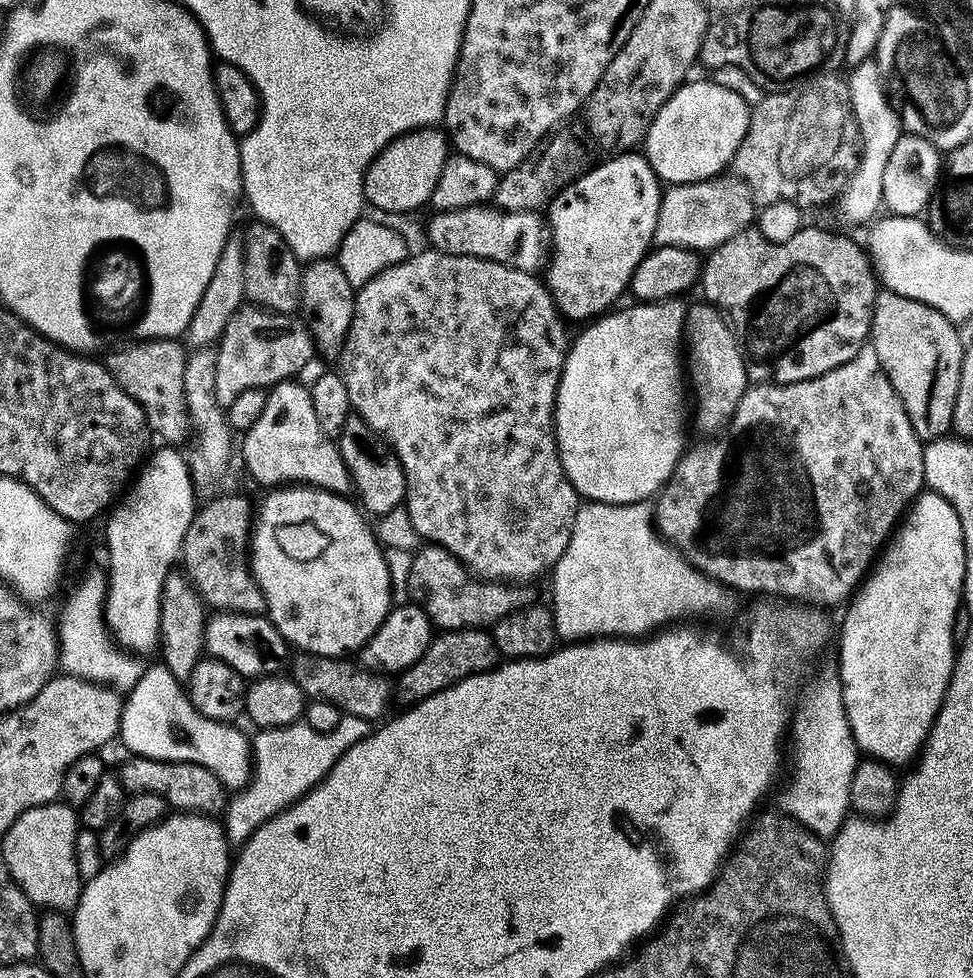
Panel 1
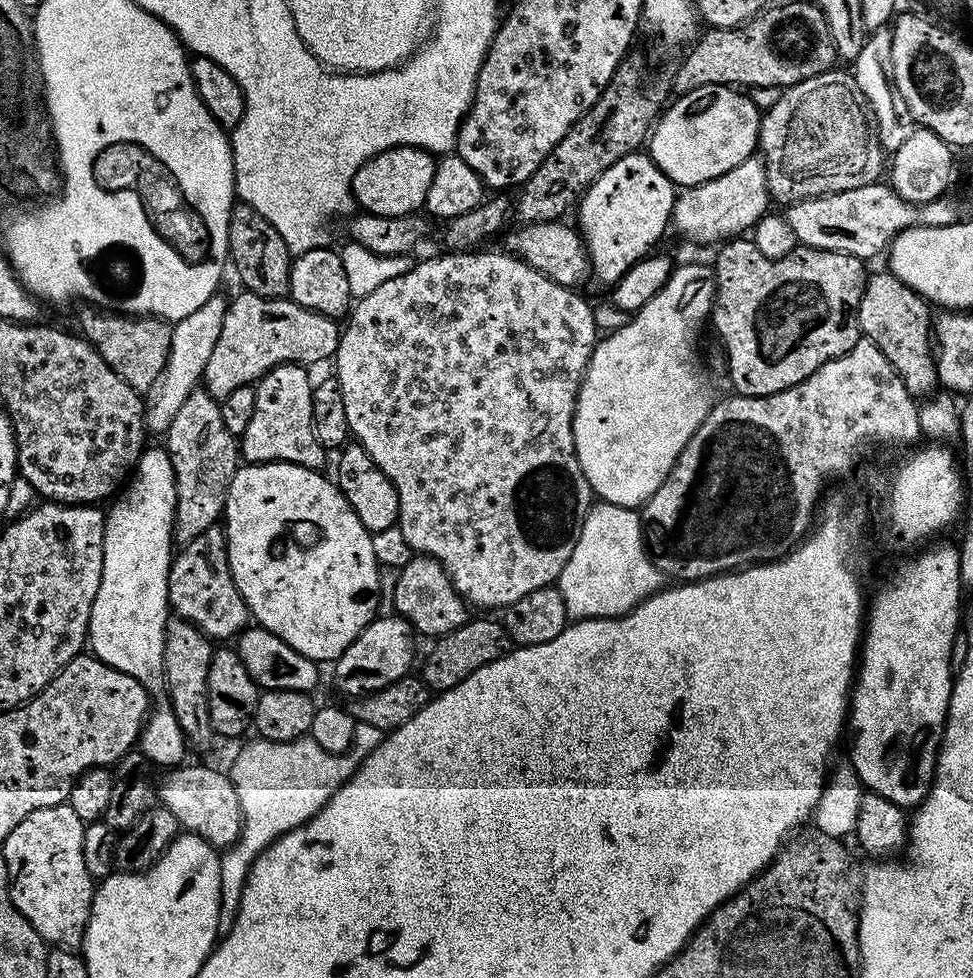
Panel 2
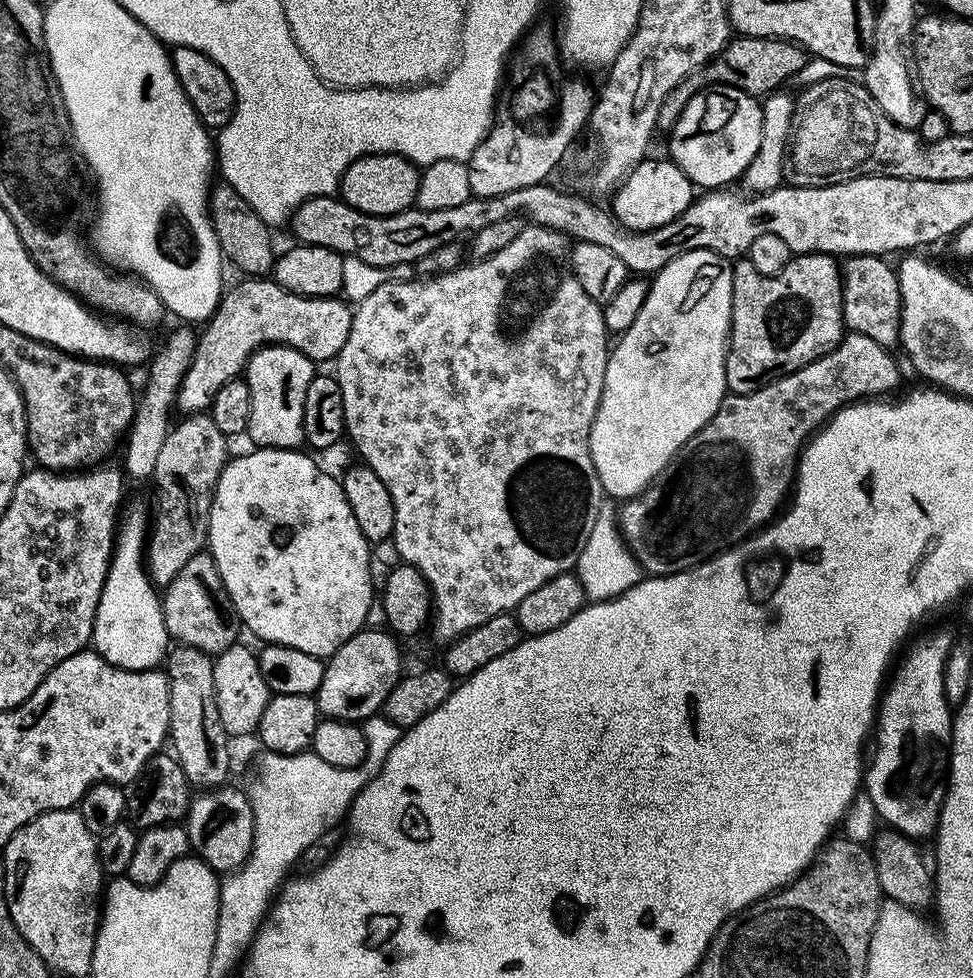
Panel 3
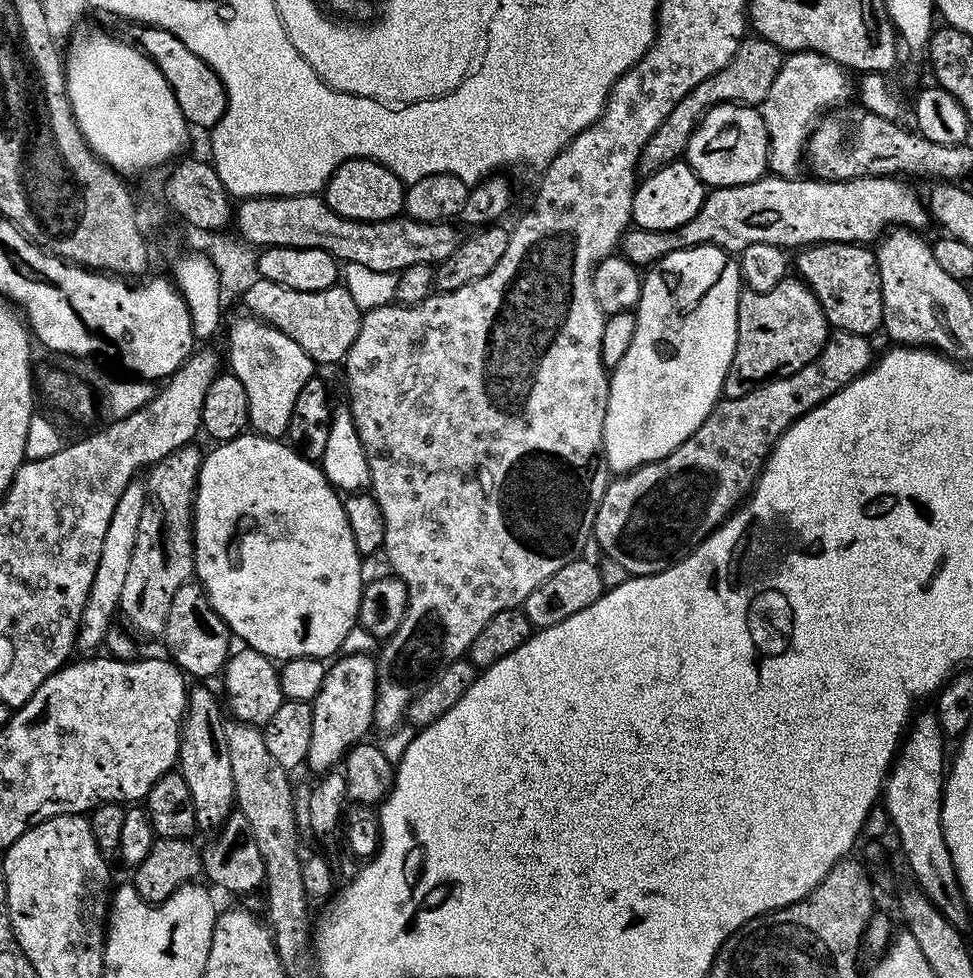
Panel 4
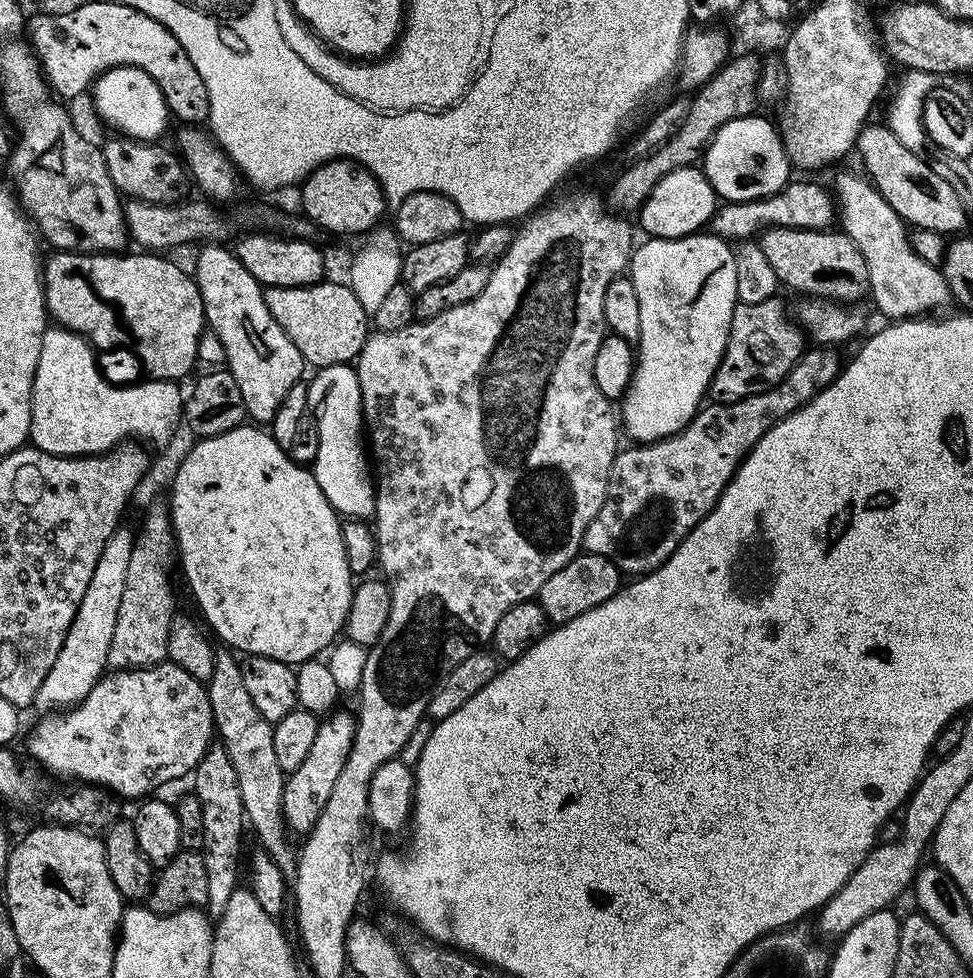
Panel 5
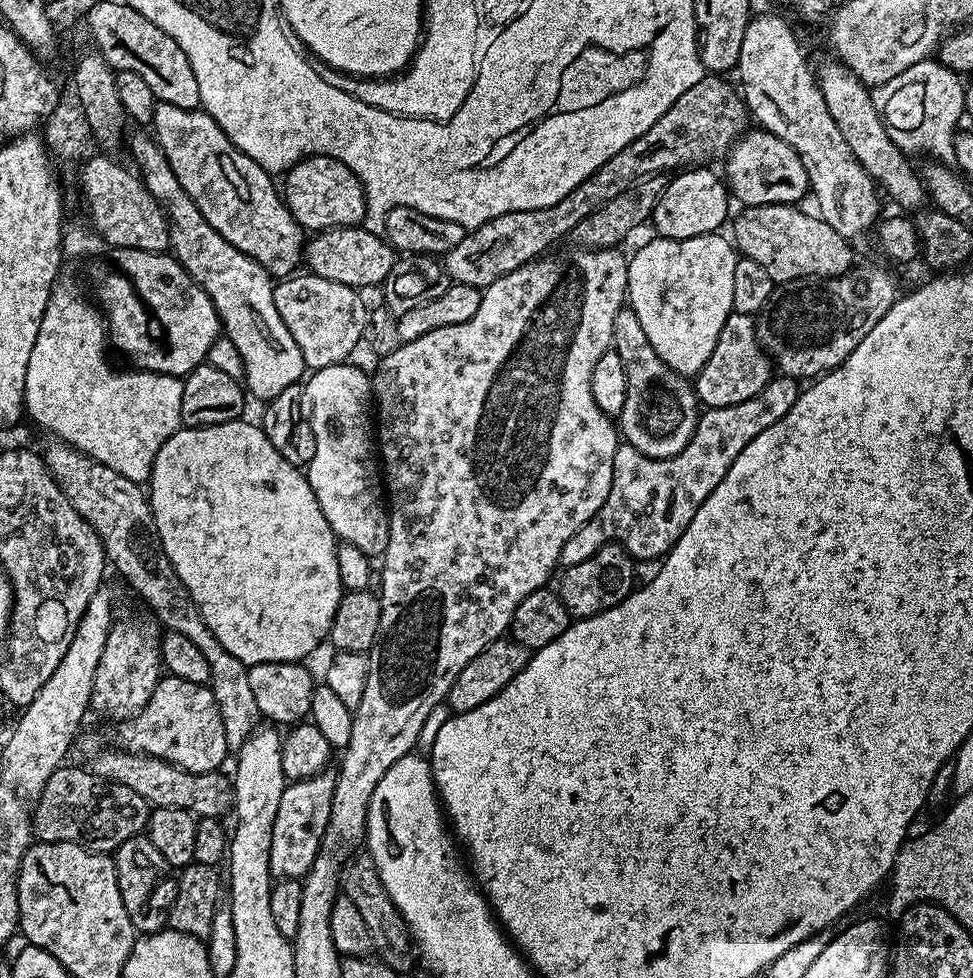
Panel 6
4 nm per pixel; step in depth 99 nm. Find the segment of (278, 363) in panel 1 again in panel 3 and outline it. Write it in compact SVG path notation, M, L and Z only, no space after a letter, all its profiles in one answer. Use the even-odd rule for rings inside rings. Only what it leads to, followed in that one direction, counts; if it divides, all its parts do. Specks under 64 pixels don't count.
M244 278L241 281L241 284L234 285L229 292L227 289L221 295L216 313L203 325L204 333L202 331L199 333L194 358L182 378L176 395L175 407L179 411L181 408L181 413L207 413L208 407L214 402L214 394L218 394L218 390L222 390L226 382L237 379L247 369L248 360L260 348L267 348L270 344L284 344L287 348L306 354L314 362L321 362L320 360L332 362L342 350L342 346L346 346L353 309L343 299L330 296L299 296L287 292L272 278Z

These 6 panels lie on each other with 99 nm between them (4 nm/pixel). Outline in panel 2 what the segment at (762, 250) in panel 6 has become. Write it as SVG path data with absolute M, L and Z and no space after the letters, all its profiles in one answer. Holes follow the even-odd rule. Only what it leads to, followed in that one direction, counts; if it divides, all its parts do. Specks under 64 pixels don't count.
M883 271L876 272L873 276L871 273L864 285L862 302L858 306L860 335L863 339L874 342L874 346L886 354L890 366L894 366L911 396L931 397L937 391L938 381L932 335L934 316L933 313L928 313L929 301L906 286L906 282L898 279L892 271Z

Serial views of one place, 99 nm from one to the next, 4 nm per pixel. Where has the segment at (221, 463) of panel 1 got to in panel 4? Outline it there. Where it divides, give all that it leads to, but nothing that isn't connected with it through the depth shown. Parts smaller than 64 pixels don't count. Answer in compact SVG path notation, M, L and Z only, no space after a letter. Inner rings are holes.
M195 443L184 444L147 469L148 497L142 510L142 518L138 522L138 539L134 541L134 554L130 557L130 570L126 573L126 583L122 586L119 607L122 616L124 612L125 618L128 619L127 627L133 633L163 637L174 594L178 594L180 587L193 579L196 570L196 544L192 540L192 508L196 505L196 483L202 459L202 452L196 447Z

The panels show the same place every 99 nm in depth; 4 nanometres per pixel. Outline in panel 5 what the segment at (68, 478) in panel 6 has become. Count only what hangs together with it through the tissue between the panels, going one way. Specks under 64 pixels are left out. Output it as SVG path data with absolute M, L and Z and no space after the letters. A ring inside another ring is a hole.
M224 646L216 648L214 670L206 682L213 725L221 747L230 755L230 762L238 776L244 815L251 831L253 828L261 843L261 849L276 862L284 876L292 878L296 874L298 852L295 847L290 848L290 834L283 815L286 774L275 757L272 724L255 709L243 683L240 665L237 655L231 649Z

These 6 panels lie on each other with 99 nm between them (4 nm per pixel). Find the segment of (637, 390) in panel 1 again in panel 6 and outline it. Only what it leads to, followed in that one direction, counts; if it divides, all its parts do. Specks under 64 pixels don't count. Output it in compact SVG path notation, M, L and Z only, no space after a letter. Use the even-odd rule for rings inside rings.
M724 234L695 236L685 240L652 238L628 261L627 303L638 314L650 346L674 372L695 377L706 366L706 358L722 334L722 326L732 313L734 266L738 253Z

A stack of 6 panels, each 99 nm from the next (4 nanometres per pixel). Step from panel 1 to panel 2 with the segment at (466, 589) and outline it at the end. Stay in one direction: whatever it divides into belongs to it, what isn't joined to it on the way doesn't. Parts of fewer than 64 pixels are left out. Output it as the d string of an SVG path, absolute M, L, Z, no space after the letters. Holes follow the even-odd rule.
M413 555L397 574L394 589L395 615L408 621L417 633L431 638L450 634L470 619L469 605L454 590L446 570L432 556Z

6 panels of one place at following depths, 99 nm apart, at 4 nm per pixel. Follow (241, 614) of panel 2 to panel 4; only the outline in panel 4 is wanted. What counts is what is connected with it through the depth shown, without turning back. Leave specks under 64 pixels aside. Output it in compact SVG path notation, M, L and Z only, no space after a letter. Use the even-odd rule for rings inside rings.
M189 582L174 594L170 615L166 617L166 630L162 643L168 647L167 655L181 672L192 676L216 676L224 671L224 663L234 648L234 637L228 623L214 610L210 598L199 583Z

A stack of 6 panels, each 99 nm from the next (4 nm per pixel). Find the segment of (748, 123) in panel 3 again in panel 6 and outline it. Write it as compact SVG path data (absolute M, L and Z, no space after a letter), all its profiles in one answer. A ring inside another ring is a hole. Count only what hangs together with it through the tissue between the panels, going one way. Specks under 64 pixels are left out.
M763 130L745 131L732 146L726 157L728 176L726 184L731 195L741 201L741 205L750 204L794 204L799 205L803 196L809 195L806 166L802 166L802 158L794 154L782 138Z

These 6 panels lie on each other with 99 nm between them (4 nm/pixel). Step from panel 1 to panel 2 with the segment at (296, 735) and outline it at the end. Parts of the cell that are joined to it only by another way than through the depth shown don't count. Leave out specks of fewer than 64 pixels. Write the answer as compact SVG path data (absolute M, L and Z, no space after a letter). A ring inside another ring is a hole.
M356 723L352 747L342 755L330 754L309 736L290 742L252 738L241 748L228 773L237 791L243 826L235 843L220 855L219 933L228 932L233 926L253 862L281 834L296 829L313 817L353 776L362 760L381 744L383 737L384 733L376 726Z

